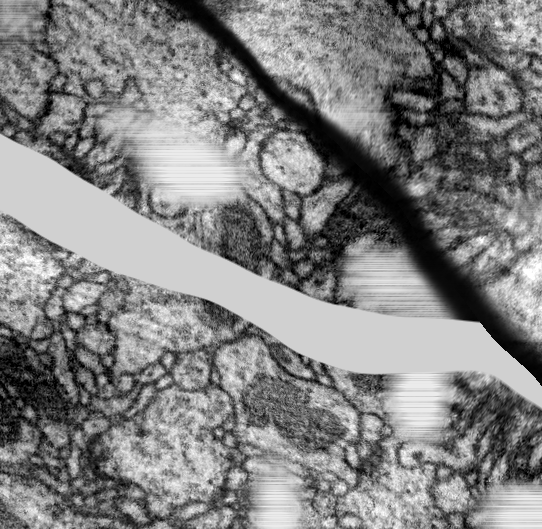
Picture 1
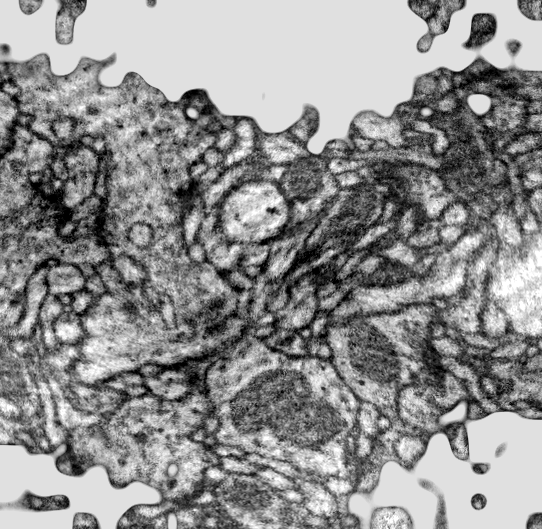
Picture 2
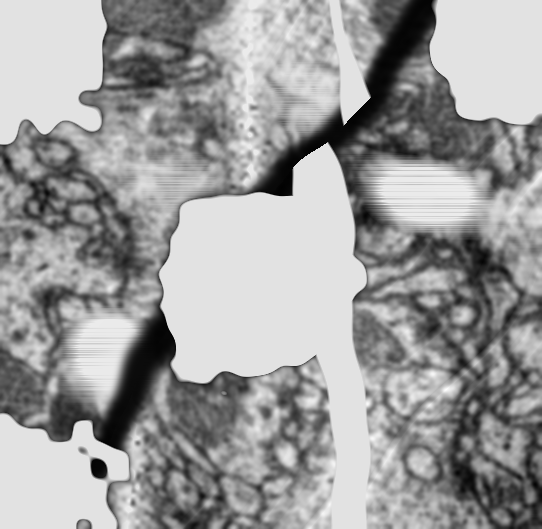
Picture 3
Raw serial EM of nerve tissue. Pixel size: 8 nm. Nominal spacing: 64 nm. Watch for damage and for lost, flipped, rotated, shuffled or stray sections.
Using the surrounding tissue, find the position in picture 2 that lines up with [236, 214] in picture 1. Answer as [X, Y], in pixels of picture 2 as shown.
[207, 289]

